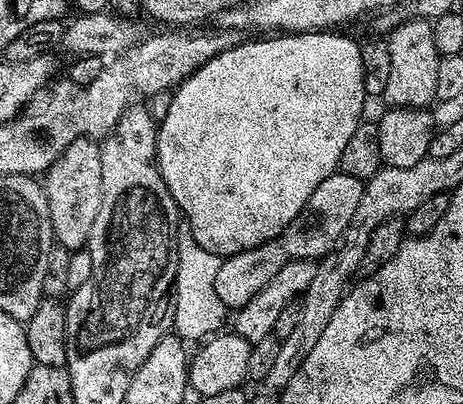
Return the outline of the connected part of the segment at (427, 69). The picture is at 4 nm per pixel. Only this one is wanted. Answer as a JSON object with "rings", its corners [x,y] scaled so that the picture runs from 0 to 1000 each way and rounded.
{"rings":[[[879,50],[836,82],[842,124],[842,193],[834,193],[827,245],[851,267],[924,267],[942,248],[950,129],[937,114],[933,64],[920,50]]]}

